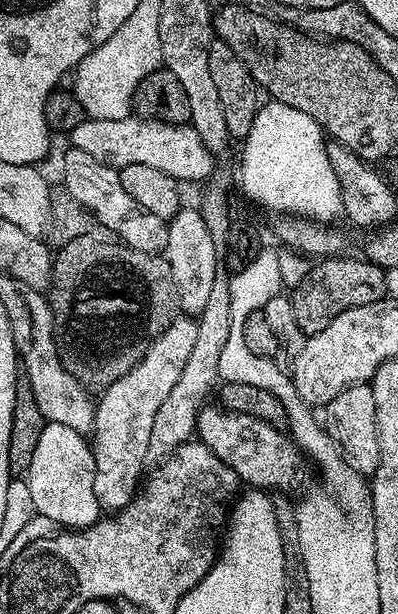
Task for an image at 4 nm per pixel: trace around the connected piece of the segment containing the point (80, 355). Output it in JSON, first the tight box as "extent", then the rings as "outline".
{"extent":[49,236,181,390],"outline":[[[96,236],[73,238],[73,242],[62,245],[58,251],[54,253],[51,266],[49,299],[55,319],[55,341],[57,342],[59,357],[65,366],[65,370],[69,370],[69,374],[73,374],[73,378],[77,378],[77,382],[81,382],[84,388],[88,390],[108,388],[110,384],[117,382],[117,378],[129,374],[129,370],[133,370],[133,366],[137,366],[137,362],[141,362],[141,358],[149,350],[151,343],[167,329],[169,322],[173,322],[181,314],[179,299],[177,298],[177,286],[173,283],[171,263],[167,261],[166,255],[133,250],[122,242],[116,242],[114,239],[99,240]]]}

